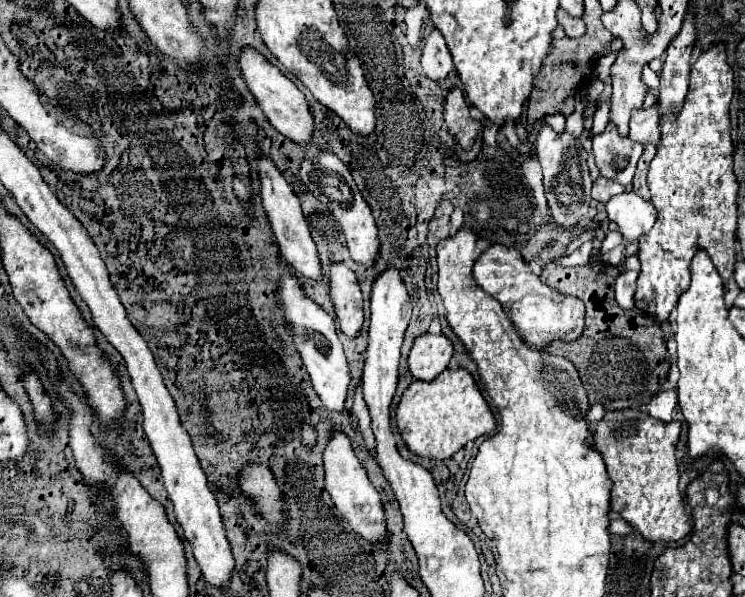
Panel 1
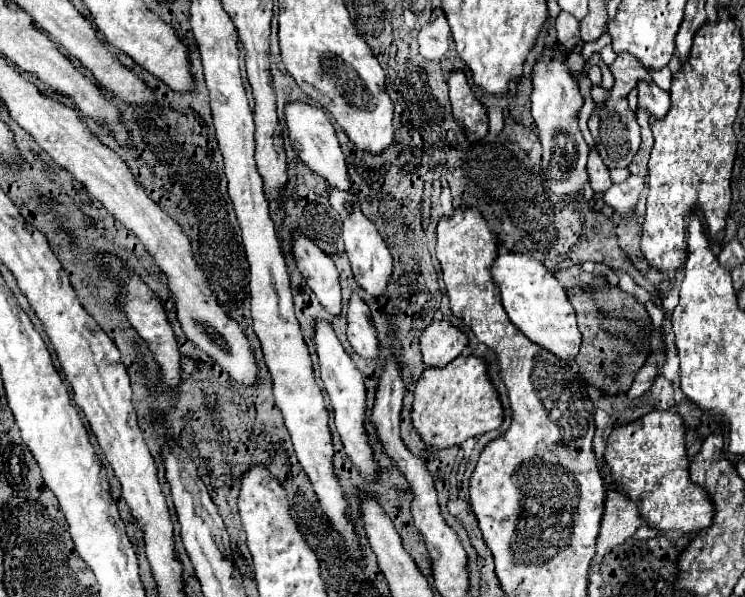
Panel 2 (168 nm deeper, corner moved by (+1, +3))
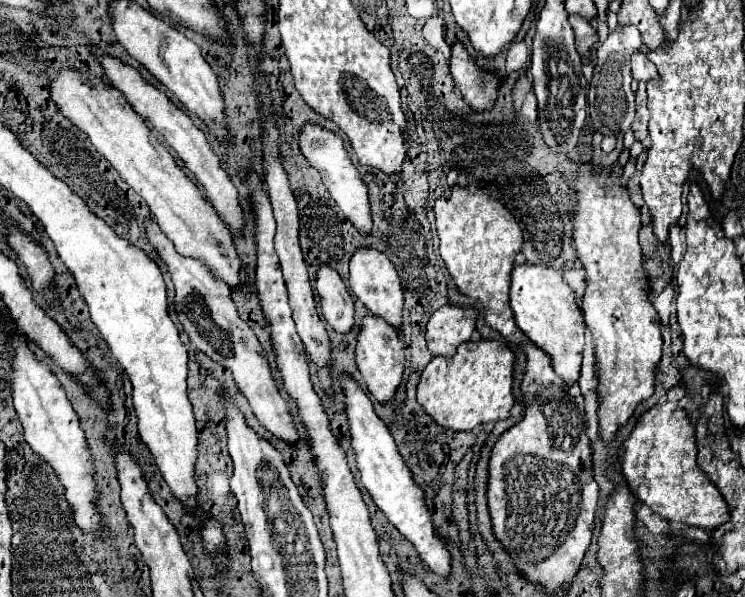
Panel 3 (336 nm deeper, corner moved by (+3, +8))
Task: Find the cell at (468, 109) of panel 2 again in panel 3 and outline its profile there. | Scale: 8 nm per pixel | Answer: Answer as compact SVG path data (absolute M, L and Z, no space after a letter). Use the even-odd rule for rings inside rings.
M455 42L451 46L449 62L455 86L461 90L465 102L477 112L489 110L497 100L499 76L495 72L479 68L461 42Z

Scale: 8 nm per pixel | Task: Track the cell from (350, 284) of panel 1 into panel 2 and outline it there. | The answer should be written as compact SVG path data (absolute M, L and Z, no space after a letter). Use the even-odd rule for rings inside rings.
M357 293L351 295L347 307L347 339L361 357L373 359L377 355L377 335L371 325L371 313Z

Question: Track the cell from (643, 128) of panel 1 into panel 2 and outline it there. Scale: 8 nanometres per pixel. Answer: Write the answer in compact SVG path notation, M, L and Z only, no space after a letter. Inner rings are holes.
M639 83L639 105L637 109L645 109L651 117L663 119L671 107L669 103L669 93L659 89L655 83Z

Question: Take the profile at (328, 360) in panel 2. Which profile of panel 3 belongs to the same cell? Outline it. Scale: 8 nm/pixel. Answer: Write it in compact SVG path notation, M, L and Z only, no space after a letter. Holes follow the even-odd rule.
M341 378L343 390L345 390L345 402L347 402L347 418L351 424L351 442L353 450L357 454L357 464L361 470L361 482L371 494L373 502L383 510L383 514L389 518L389 522L413 544L423 564L429 566L431 572L435 572L441 578L449 578L451 574L451 554L439 540L433 528L431 512L425 504L425 492L423 488L413 480L413 472L407 466L405 458L401 456L389 428L385 422L375 414L371 400L367 394L359 388L359 384L351 378Z

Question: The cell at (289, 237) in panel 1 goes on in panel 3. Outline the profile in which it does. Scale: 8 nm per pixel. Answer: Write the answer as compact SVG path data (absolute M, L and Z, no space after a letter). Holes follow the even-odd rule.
M321 264L315 286L321 302L321 314L329 326L339 334L351 332L355 326L355 304L337 270L329 264Z

